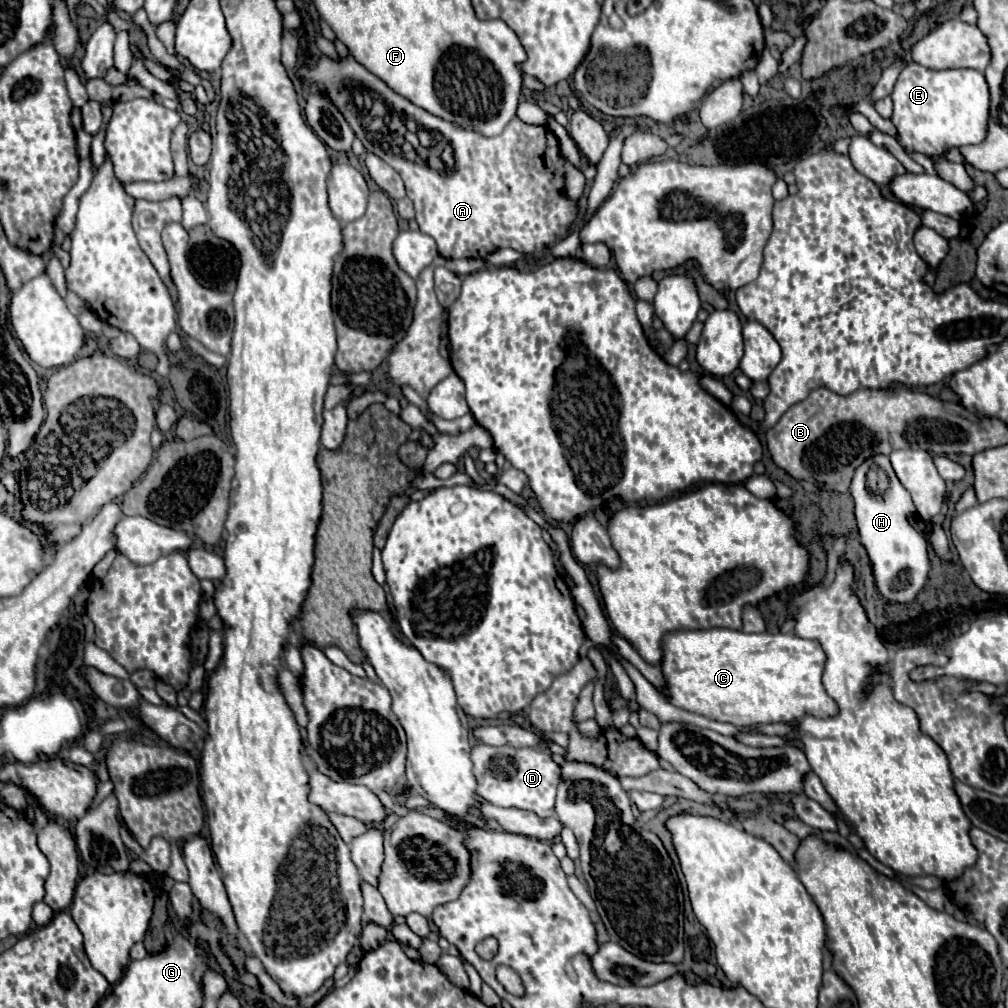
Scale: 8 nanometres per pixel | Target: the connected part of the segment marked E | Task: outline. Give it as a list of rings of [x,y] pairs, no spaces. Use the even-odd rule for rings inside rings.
[[[910,62],[898,76],[898,82],[892,92],[894,100],[894,114],[892,122],[898,130],[896,140],[898,144],[908,152],[920,152],[928,158],[942,158],[950,148],[962,148],[962,146],[974,146],[982,144],[988,134],[988,118],[990,118],[990,92],[988,84],[982,72],[972,68],[960,68],[960,70],[932,70],[924,68],[916,62]]]

